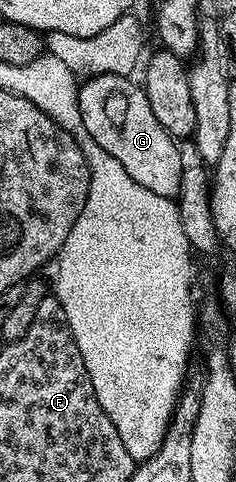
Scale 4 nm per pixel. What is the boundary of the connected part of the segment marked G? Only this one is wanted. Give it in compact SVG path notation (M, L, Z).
M113 74L84 79L79 85L83 125L101 150L109 150L109 154L129 170L129 178L133 178L133 182L141 182L141 186L145 186L145 190L153 190L153 194L174 197L179 191L185 157L175 145L178 144L176 137L169 135L165 126L157 122L146 91L133 81Z

